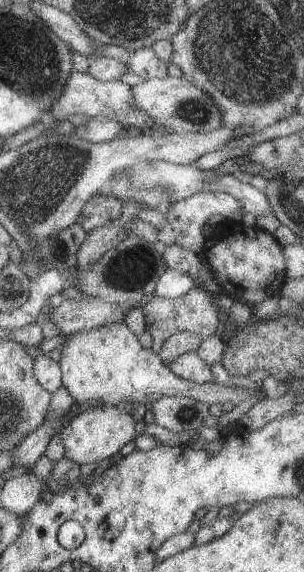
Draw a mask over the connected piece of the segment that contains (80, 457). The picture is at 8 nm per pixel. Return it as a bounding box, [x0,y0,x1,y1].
[59,405,136,466]

